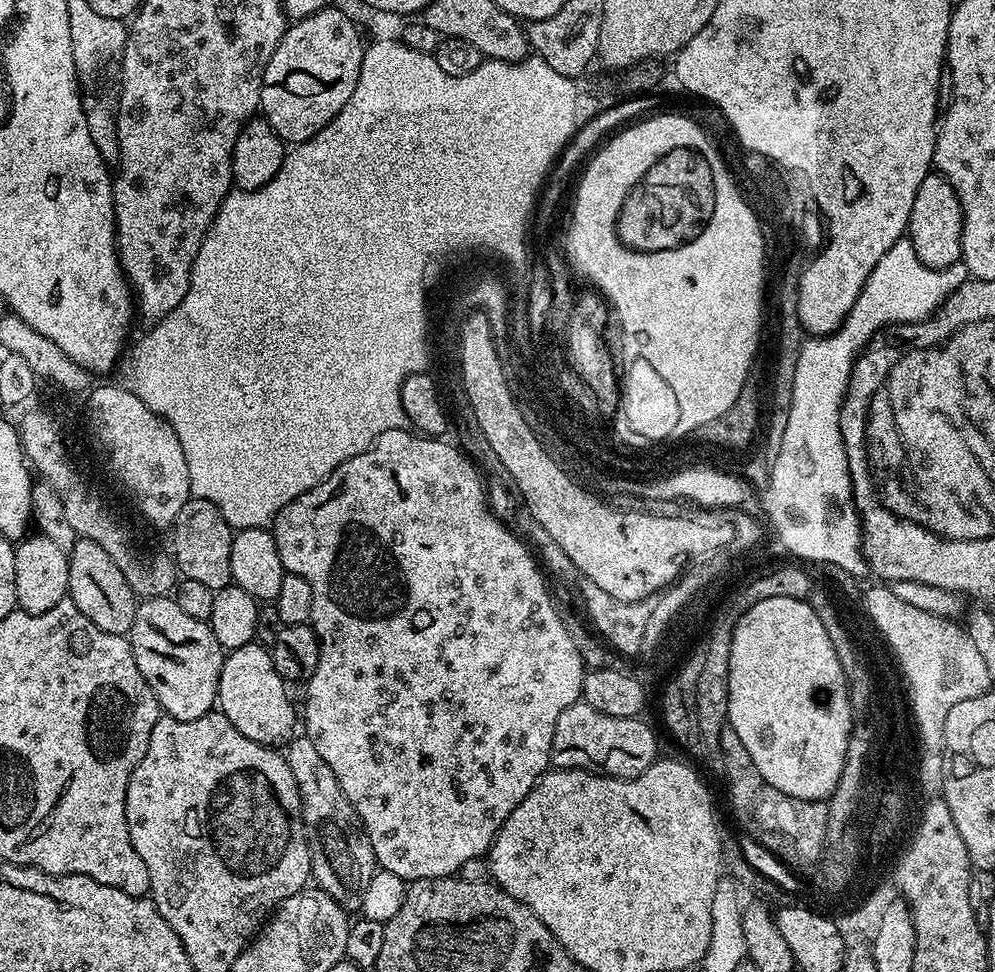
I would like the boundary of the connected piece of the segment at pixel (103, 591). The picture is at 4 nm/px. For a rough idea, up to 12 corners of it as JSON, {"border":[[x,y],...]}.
{"border":[[93,540],[67,553],[67,599],[128,636],[138,597]]}

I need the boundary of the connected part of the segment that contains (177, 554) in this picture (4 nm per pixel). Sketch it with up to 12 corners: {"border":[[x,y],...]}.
{"border":[[188,499],[170,555],[214,593],[232,583],[234,529],[209,500]]}

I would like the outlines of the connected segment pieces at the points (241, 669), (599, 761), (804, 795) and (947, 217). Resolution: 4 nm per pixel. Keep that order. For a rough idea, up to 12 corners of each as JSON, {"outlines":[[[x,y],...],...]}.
{"outlines":[[[271,651],[225,655],[218,708],[238,734],[280,746],[298,724]],[[583,702],[558,714],[551,758],[629,780],[657,758],[644,718]],[[813,605],[732,635],[727,727],[765,785],[827,801],[853,725]],[[945,176],[922,178],[906,238],[926,266],[960,260],[962,206]]]}

